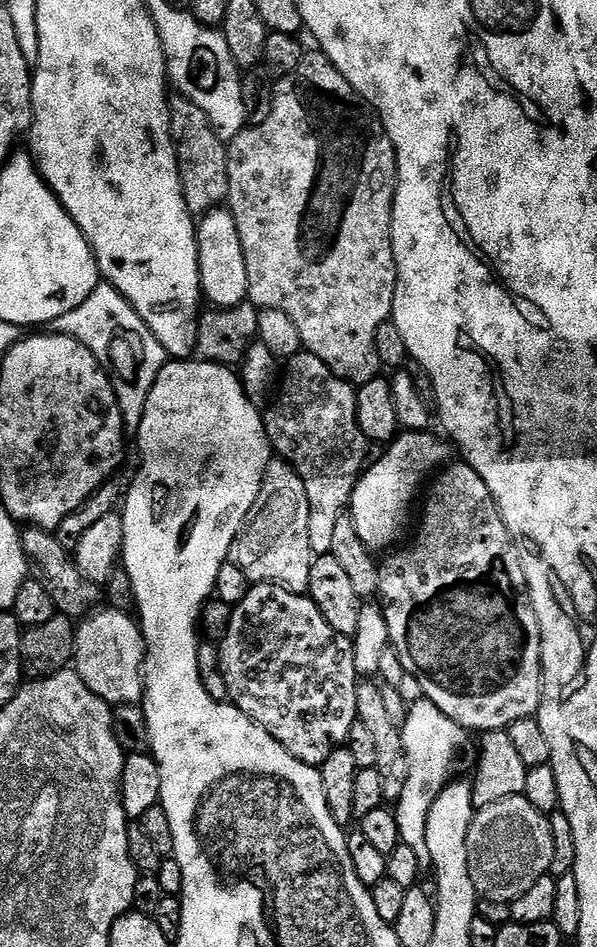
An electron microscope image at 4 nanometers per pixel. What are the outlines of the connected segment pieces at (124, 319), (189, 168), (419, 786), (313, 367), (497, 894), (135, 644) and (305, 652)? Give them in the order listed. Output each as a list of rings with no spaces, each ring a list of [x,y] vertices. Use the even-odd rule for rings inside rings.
[[[101,282],[96,289],[70,314],[53,320],[50,325],[53,333],[69,336],[82,346],[86,346],[96,356],[99,364],[112,375],[112,388],[118,398],[118,406],[122,410],[124,427],[128,430],[139,429],[144,411],[146,398],[158,378],[164,365],[169,363],[170,357],[163,346],[154,338],[154,334],[142,322],[142,318],[130,306],[126,297],[107,282]]]
[[[182,95],[171,101],[168,121],[172,131],[172,144],[176,148],[176,161],[182,182],[182,194],[193,217],[199,218],[221,207],[227,201],[230,190],[228,169],[228,144],[214,130],[214,126],[198,106]]]
[[[422,699],[409,707],[408,717],[402,729],[404,737],[404,785],[399,800],[395,801],[394,811],[400,842],[410,846],[418,857],[421,869],[431,869],[430,850],[426,850],[426,822],[430,818],[430,806],[438,798],[440,791],[453,779],[452,767],[456,764],[456,755],[464,744],[465,729],[458,722],[446,718],[442,710],[433,708],[432,704]]]
[[[301,350],[287,361],[285,368],[288,369],[285,372],[283,369],[278,391],[263,413],[264,429],[268,431],[268,442],[273,453],[292,467],[298,478],[302,478],[302,486],[306,486],[306,498],[310,502],[310,546],[316,556],[327,556],[334,546],[334,529],[338,518],[346,514],[352,491],[366,464],[366,441],[358,422],[357,389],[334,375],[322,358],[307,350]]]
[[[525,796],[502,798],[502,802],[494,802],[494,806],[479,809],[470,822],[470,830],[466,838],[466,862],[470,870],[470,882],[474,882],[474,890],[481,900],[506,903],[512,905],[538,878],[550,873],[550,862],[554,862],[554,834],[550,830],[548,816],[534,810]]]
[[[104,606],[83,617],[74,628],[74,671],[94,694],[98,694],[98,698],[113,706],[136,706],[144,699],[144,636],[140,633],[139,623],[128,614],[115,606]]]
[[[252,584],[246,598],[234,605],[229,626],[218,641],[228,700],[265,728],[294,758],[313,766],[324,764],[332,752],[347,745],[351,728],[357,722],[358,673],[352,646],[349,637],[337,636],[307,594],[291,592],[277,584]]]

